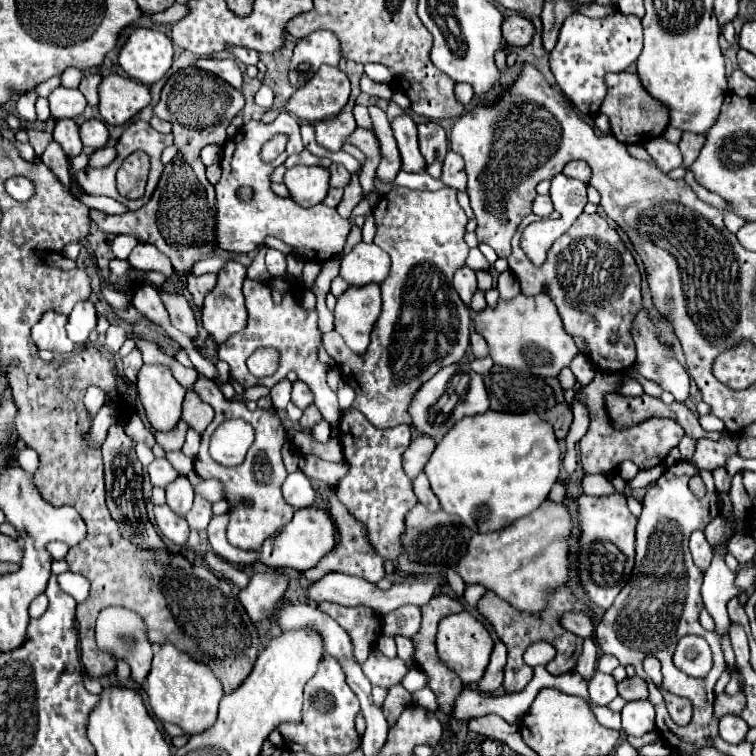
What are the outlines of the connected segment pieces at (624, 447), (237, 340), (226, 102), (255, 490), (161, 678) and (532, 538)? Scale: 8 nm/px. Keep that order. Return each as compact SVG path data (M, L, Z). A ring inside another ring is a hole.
M596 372L594 380L578 392L576 398L584 398L584 402L590 408L590 430L588 434L580 440L580 462L584 468L584 474L608 474L608 472L618 472L620 462L630 460L634 462L638 468L652 468L664 462L664 458L668 456L668 452L672 448L678 446L680 438L684 436L684 430L680 428L680 424L668 420L668 418L648 418L636 426L630 428L614 428L612 420L606 412L606 404L604 404L604 396L606 394L618 392L622 384L622 374L606 374L606 372Z
M248 278L244 282L244 298L246 298L246 308L248 308L248 326L242 332L230 336L224 344L220 344L220 350L218 350L220 360L226 360L230 364L230 374L244 388L258 386L258 384L272 388L274 384L278 384L280 380L286 378L288 370L294 370L298 374L298 380L308 384L308 388L312 390L314 404L322 412L324 420L336 428L338 422L340 422L340 416L342 416L342 408L338 404L336 392L332 392L330 386L326 384L328 366L318 360L318 348L320 348L320 342L322 342L322 332L318 330L316 310L302 308L302 304L298 302L294 292L286 292L284 298L282 298L282 304L276 306L272 302L272 288L266 282L256 282L256 280L248 280ZM262 346L274 346L274 348L280 350L280 368L274 376L268 376L268 378L252 376L248 372L248 366L246 366L248 356L256 348L262 348Z
M196 68L174 72L162 88L162 96L160 102L154 106L154 114L172 124L174 146L178 148L178 156L172 160L172 164L164 166L162 178L152 198L140 210L126 212L120 216L90 210L92 222L96 222L98 228L104 232L130 234L136 236L140 242L154 244L164 256L170 258L176 276L186 278L194 262L198 262L204 254L214 254L216 200L214 186L206 180L206 166L200 160L200 150L210 142L224 142L228 138L226 128L230 126L232 118L242 112L242 108L242 92L232 88L216 74Z
M198 376L198 380L194 382L194 392L200 396L202 402L210 404L216 412L212 424L206 428L206 432L202 434L202 444L200 444L200 452L196 454L194 458L194 472L204 478L204 480L210 480L210 478L216 478L222 482L224 486L224 498L228 500L230 504L230 522L228 522L228 530L226 530L226 536L228 536L228 542L232 546L238 546L238 548L250 548L250 550L260 550L262 542L272 536L276 530L280 530L284 524L288 524L292 520L292 514L294 514L294 508L290 504L284 502L282 498L282 492L280 492L280 486L286 478L286 468L282 464L282 444L284 444L284 428L282 428L282 422L278 416L272 416L268 410L254 410L250 412L246 408L246 404L240 404L240 402L228 402L222 392L218 390L218 386L204 378L204 376ZM230 418L242 418L246 420L248 424L254 426L256 430L256 440L252 444L252 448L248 450L248 456L244 460L244 464L236 466L236 468L224 468L220 464L216 464L210 454L208 454L208 446L210 446L210 436L212 432L224 422L224 420L230 420Z
M170 642L154 646L152 670L146 678L146 694L152 712L160 722L176 724L190 736L196 732L204 732L216 722L218 702L224 696L222 684L218 676L212 672L212 668L200 660L194 660L188 652L178 650Z
M546 500L530 516L516 520L516 524L492 532L474 534L468 544L468 554L458 562L456 570L466 584L482 584L500 598L510 600L522 612L538 614L546 606L548 590L568 582L568 536L572 520L564 504Z

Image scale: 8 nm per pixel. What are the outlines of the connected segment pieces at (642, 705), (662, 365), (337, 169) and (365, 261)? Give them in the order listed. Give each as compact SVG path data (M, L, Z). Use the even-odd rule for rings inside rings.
M648 700L626 702L622 708L622 726L628 736L642 736L654 730L654 706Z
M642 306L632 324L632 338L638 350L634 368L648 380L656 382L662 390L674 394L678 402L688 400L690 378L676 358L666 358L664 348L654 334L654 324L648 310Z
M332 164L330 166L330 186L334 188L346 188L350 184L350 178L352 174L342 166L342 164Z
M364 244L348 252L340 262L340 276L350 286L382 284L390 270L390 256L376 244Z

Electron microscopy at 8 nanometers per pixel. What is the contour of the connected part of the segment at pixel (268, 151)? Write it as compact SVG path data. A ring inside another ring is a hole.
M276 134L276 136L272 136L272 138L262 146L262 160L264 160L264 162L274 162L274 160L278 158L278 154L284 152L286 142L288 142L288 136L286 136L286 134Z

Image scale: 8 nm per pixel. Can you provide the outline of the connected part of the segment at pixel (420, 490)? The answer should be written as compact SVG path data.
M420 474L420 476L414 478L414 492L416 492L420 504L424 504L428 510L432 510L432 512L440 510L440 502L438 502L438 498L432 492L426 474Z

